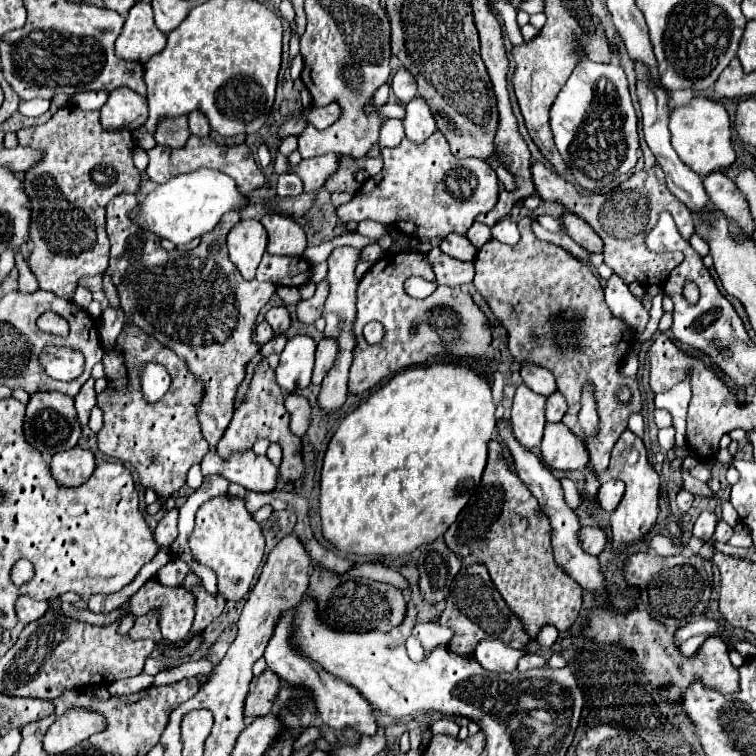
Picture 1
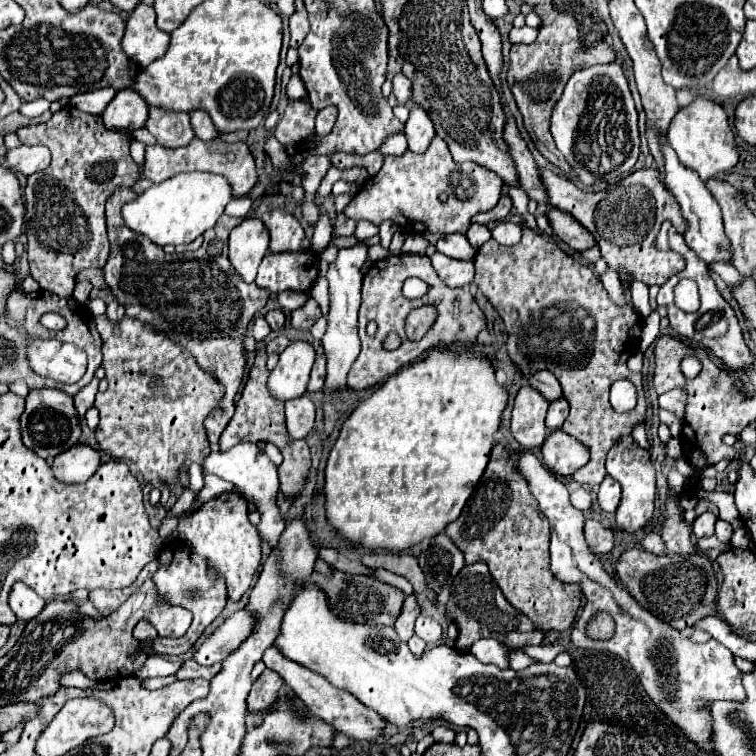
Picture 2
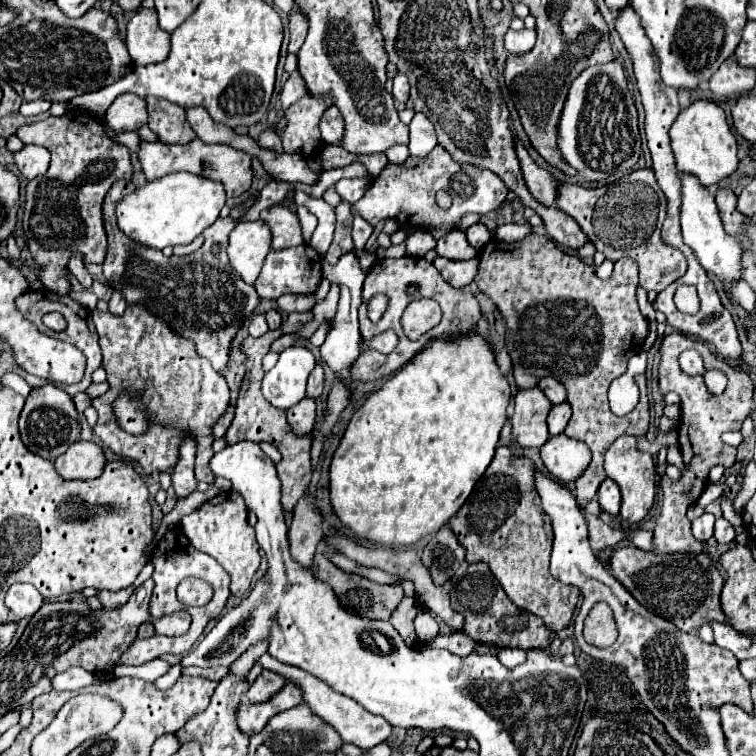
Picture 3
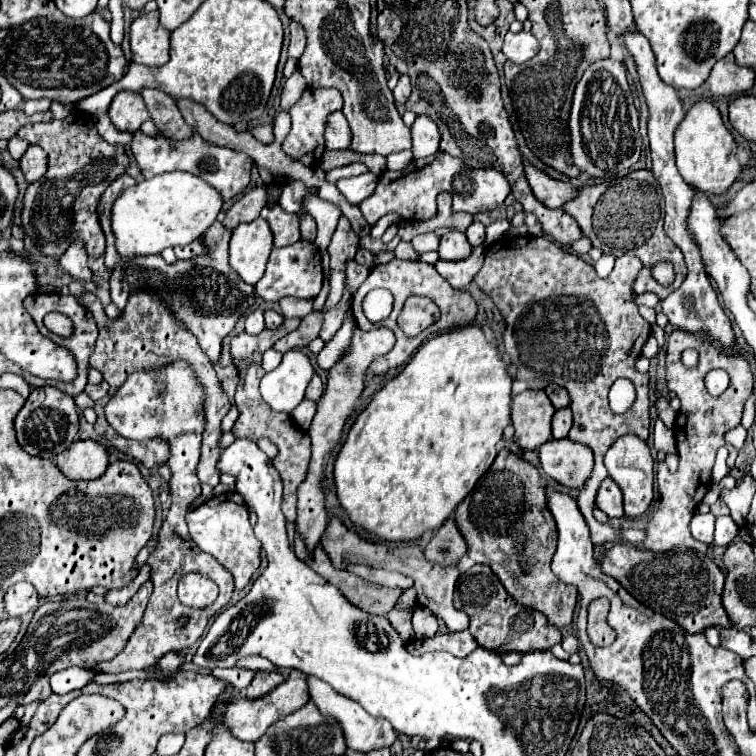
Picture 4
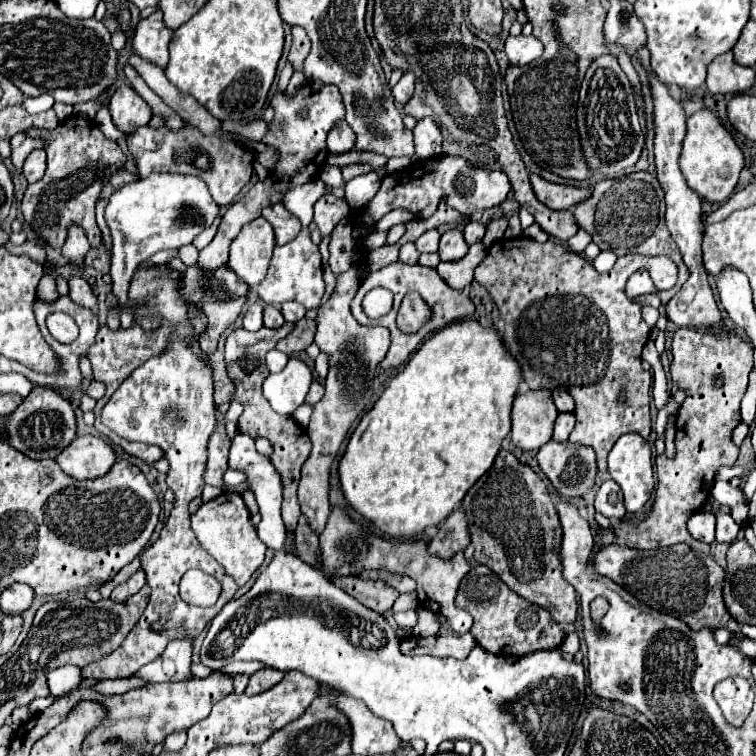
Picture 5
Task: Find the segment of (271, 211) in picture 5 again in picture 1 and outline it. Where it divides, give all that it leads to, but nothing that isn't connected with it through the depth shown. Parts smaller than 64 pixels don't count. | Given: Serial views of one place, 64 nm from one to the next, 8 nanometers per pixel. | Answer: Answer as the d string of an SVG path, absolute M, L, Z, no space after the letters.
M266 214L260 222L268 232L268 254L302 256L306 248L306 234L296 220L290 216Z

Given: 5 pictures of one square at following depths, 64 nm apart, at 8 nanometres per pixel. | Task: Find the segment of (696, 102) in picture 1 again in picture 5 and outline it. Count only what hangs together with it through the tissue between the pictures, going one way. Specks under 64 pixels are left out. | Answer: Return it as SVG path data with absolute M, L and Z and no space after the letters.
M702 108L686 120L686 136L682 140L682 154L680 154L680 170L686 182L706 200L722 202L726 200L734 186L738 184L738 174L744 168L742 150L736 146L732 134L720 124L718 116Z

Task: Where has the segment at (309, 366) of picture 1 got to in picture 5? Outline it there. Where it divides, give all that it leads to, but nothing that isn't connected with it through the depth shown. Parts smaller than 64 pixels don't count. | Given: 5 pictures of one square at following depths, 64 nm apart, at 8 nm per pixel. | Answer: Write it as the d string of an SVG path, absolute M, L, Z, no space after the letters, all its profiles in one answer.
M290 356L282 372L266 376L262 392L278 414L292 414L304 402L312 380L314 376L306 362L296 356Z

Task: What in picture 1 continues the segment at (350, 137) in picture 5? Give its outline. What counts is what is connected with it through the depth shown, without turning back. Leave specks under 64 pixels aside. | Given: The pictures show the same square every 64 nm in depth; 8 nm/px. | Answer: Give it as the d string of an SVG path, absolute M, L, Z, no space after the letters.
M330 102L328 106L310 106L304 112L304 118L308 122L312 122L318 130L324 130L328 126L332 126L342 114L342 108L338 102Z

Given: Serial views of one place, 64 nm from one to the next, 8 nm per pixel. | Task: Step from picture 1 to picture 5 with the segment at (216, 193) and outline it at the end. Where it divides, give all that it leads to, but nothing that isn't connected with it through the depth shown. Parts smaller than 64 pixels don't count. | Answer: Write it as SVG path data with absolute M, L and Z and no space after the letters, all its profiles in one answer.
M152 174L122 186L110 196L106 222L112 234L112 294L120 306L128 300L128 286L138 264L158 250L190 244L200 232L212 226L220 206L214 202L208 186L190 174Z

